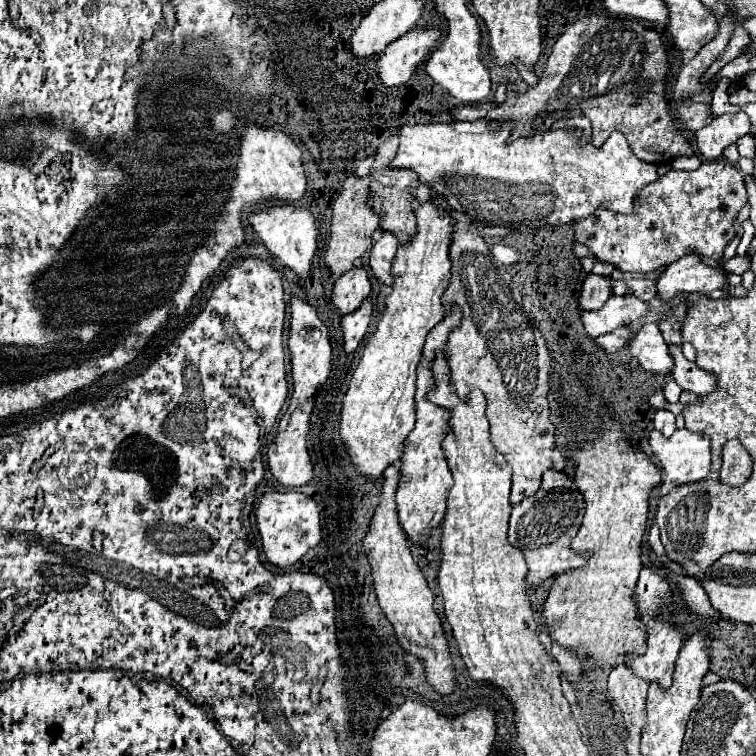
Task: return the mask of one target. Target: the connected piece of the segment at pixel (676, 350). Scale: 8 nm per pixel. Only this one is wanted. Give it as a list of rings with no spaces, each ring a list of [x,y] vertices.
[[[669,347],[675,367],[673,367],[673,379],[679,383],[683,391],[693,391],[697,395],[709,395],[717,387],[717,375],[701,369],[693,361],[687,361],[681,353],[681,347]]]

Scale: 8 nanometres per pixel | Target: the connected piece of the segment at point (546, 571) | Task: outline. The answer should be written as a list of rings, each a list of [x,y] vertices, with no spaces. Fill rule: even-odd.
[[[539,489],[535,497],[513,507],[509,523],[509,543],[521,549],[521,553],[525,555],[529,567],[527,587],[537,587],[551,575],[565,573],[587,563],[587,559],[591,557],[589,551],[571,549],[571,539],[579,531],[583,513],[585,513],[585,501],[583,493],[577,489],[567,489],[567,491]]]

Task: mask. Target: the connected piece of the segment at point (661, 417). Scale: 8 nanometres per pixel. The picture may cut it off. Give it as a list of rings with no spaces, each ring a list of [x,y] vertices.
[[[657,409],[655,411],[655,429],[661,431],[663,435],[671,435],[675,431],[675,415],[667,409]]]

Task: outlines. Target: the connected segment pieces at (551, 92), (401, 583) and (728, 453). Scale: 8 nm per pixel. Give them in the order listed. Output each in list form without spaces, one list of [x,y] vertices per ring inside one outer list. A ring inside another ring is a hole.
[[[591,13],[563,29],[563,33],[557,37],[553,45],[553,51],[545,63],[545,71],[539,77],[537,85],[527,87],[525,93],[509,91],[505,103],[497,105],[487,115],[487,119],[515,121],[513,137],[519,135],[529,137],[533,133],[547,131],[555,119],[571,115],[571,109],[579,109],[593,125],[595,145],[601,145],[613,131],[621,131],[639,159],[649,163],[671,163],[675,157],[693,155],[693,149],[689,141],[679,133],[667,111],[667,101],[665,101],[667,71],[669,71],[669,59],[661,33],[641,25],[639,21],[619,21]]]
[[[397,463],[389,465],[385,469],[383,477],[385,477],[383,499],[373,515],[371,529],[365,537],[365,549],[363,549],[369,555],[377,599],[379,599],[383,613],[393,623],[399,643],[409,653],[413,653],[415,657],[419,657],[425,663],[425,671],[429,673],[427,681],[439,693],[451,693],[455,671],[453,671],[453,663],[451,663],[451,657],[447,651],[447,641],[443,637],[441,621],[433,609],[433,593],[431,593],[423,573],[419,571],[417,563],[413,561],[407,541],[405,541],[405,533],[397,521],[397,507],[395,507],[395,489],[397,489],[397,481],[399,481]]]
[[[729,441],[723,447],[723,467],[721,481],[727,485],[741,485],[751,473],[751,457],[739,441]]]

